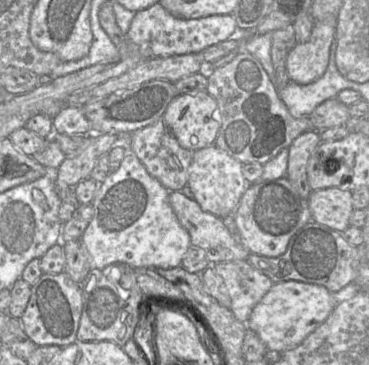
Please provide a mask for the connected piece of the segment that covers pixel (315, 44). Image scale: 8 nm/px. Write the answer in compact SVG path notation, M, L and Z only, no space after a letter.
M337 17L315 22L308 41L296 44L290 51L286 71L291 82L307 85L323 76L335 39L336 21Z

